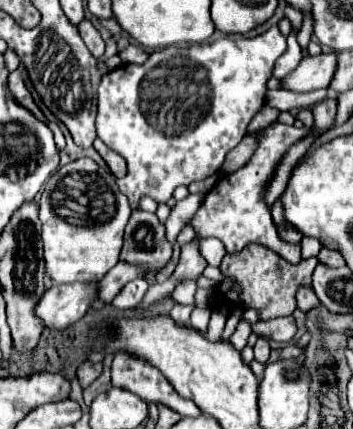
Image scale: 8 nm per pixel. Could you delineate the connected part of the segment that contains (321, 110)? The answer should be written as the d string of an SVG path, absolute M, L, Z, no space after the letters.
M327 98L319 104L313 106L313 116L315 116L315 128L321 132L325 132L333 120L335 120L335 114L337 114L337 100L335 98Z

